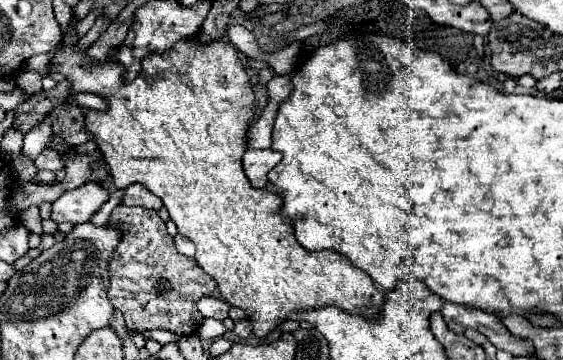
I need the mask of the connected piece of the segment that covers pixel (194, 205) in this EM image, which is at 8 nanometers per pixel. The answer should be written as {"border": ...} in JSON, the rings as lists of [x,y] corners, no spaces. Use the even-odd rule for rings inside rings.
{"border":[[[73,16],[73,20],[69,22],[67,30],[65,30],[65,36],[61,40],[61,44],[57,46],[57,52],[49,64],[49,70],[51,72],[59,72],[63,74],[69,82],[71,82],[71,88],[73,92],[93,92],[97,96],[101,96],[107,104],[107,110],[91,110],[91,108],[85,108],[83,114],[85,114],[85,132],[89,136],[93,136],[97,148],[101,150],[103,154],[103,160],[105,164],[109,166],[111,170],[111,178],[113,178],[113,184],[117,188],[127,188],[129,184],[133,182],[139,182],[143,184],[149,192],[153,192],[155,196],[159,196],[171,216],[171,220],[177,224],[179,228],[179,234],[187,236],[191,242],[195,242],[195,248],[197,248],[197,254],[195,254],[195,262],[209,274],[213,276],[213,280],[217,282],[219,290],[221,290],[221,296],[229,302],[229,304],[235,304],[239,308],[245,310],[245,314],[249,318],[253,318],[253,334],[259,336],[259,338],[265,338],[277,324],[281,324],[287,314],[295,312],[295,310],[307,310],[307,308],[319,308],[319,306],[325,306],[325,304],[335,304],[351,314],[363,314],[363,316],[375,316],[375,312],[381,310],[381,304],[383,304],[383,292],[379,292],[371,280],[371,276],[367,276],[363,270],[357,270],[357,266],[353,266],[347,256],[335,252],[335,250],[307,250],[303,248],[301,244],[297,244],[295,236],[293,236],[293,228],[291,228],[291,222],[289,220],[283,220],[277,210],[281,206],[281,200],[275,192],[269,192],[267,188],[263,190],[257,190],[249,184],[247,176],[243,174],[243,166],[241,166],[241,156],[243,152],[247,150],[245,148],[245,134],[247,134],[247,126],[249,126],[249,120],[253,116],[253,90],[251,90],[251,84],[249,84],[249,76],[243,68],[243,64],[239,62],[237,58],[237,50],[233,48],[233,44],[225,42],[225,40],[211,40],[211,42],[201,42],[199,38],[185,38],[185,40],[179,40],[173,48],[169,48],[169,52],[153,52],[149,56],[145,56],[145,60],[141,62],[141,74],[133,80],[133,82],[127,82],[125,80],[125,66],[121,62],[115,60],[113,52],[117,48],[111,50],[111,54],[105,58],[105,60],[95,60],[95,58],[89,58],[87,50],[79,50],[79,36],[77,36],[77,18]]]}

